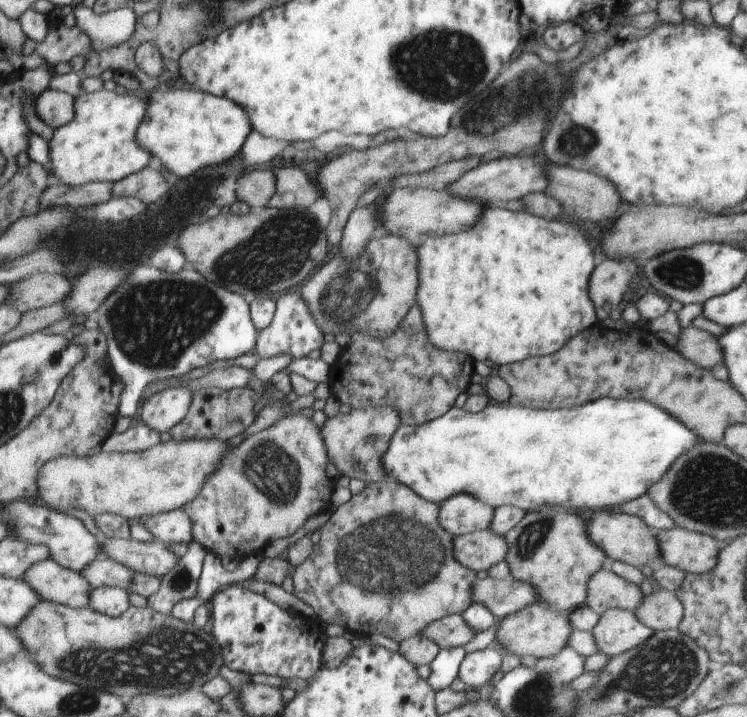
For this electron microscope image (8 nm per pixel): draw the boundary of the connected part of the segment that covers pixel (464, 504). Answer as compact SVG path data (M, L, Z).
M458 494L440 504L437 521L454 538L488 529L494 510L470 494Z

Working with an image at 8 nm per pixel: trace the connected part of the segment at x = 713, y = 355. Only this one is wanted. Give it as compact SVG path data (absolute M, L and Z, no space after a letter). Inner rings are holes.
M690 325L676 335L677 343L673 349L682 355L682 358L690 360L698 368L711 370L716 364L723 362L722 346L718 337L710 332L700 330Z

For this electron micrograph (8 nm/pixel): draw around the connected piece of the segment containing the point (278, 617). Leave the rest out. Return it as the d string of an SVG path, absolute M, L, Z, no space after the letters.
M229 584L218 590L212 596L212 636L222 648L222 660L230 670L238 670L246 674L264 673L278 676L284 680L300 678L309 679L323 665L323 648L320 630L311 627L311 621L306 621L299 615L290 614L278 607L263 595L252 592L247 585Z

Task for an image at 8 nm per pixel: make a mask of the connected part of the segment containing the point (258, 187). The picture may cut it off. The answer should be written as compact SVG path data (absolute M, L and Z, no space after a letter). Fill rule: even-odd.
M252 169L250 173L244 172L241 178L236 180L236 196L238 201L245 202L254 210L261 210L268 205L268 200L276 194L276 174L270 170Z

